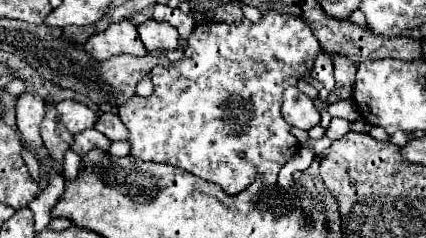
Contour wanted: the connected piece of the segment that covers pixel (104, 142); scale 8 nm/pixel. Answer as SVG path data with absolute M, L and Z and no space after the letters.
M91 128L91 130L83 130L83 132L79 132L79 134L73 136L71 150L77 152L79 156L83 156L83 154L89 152L91 148L109 150L109 144L111 144L111 142L109 142L101 132L97 132L95 128Z

